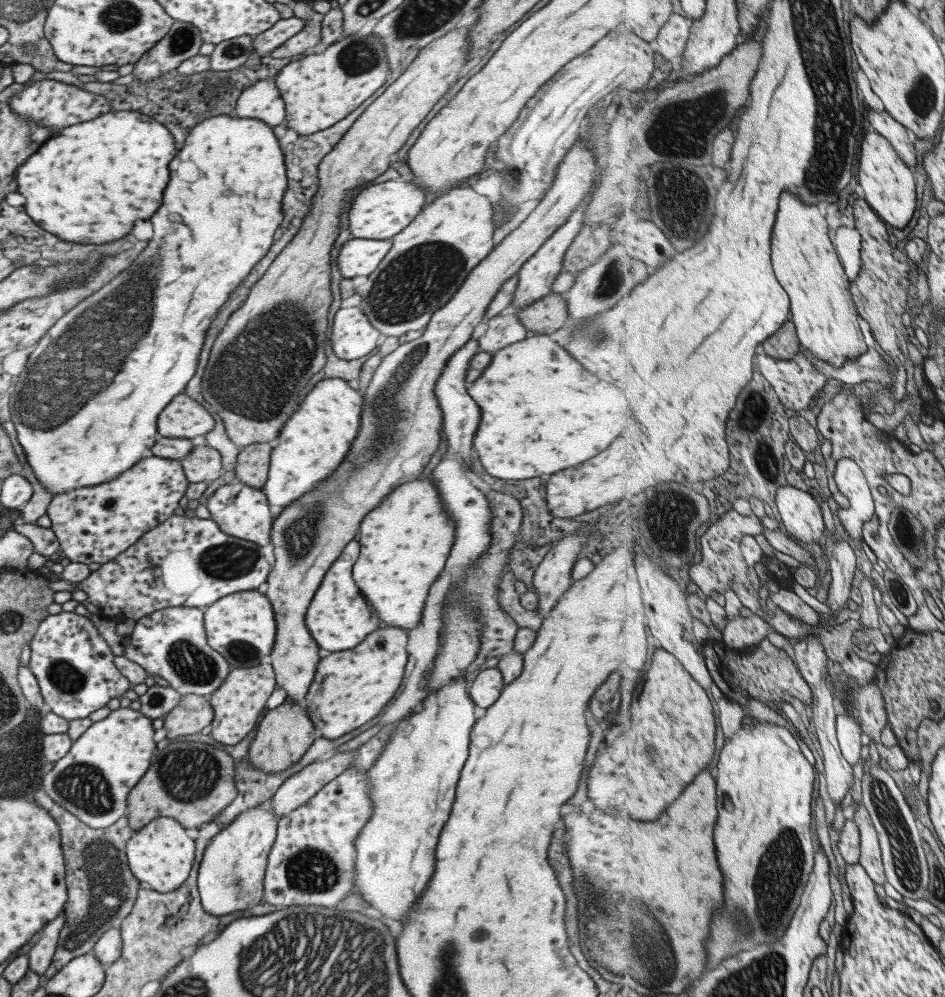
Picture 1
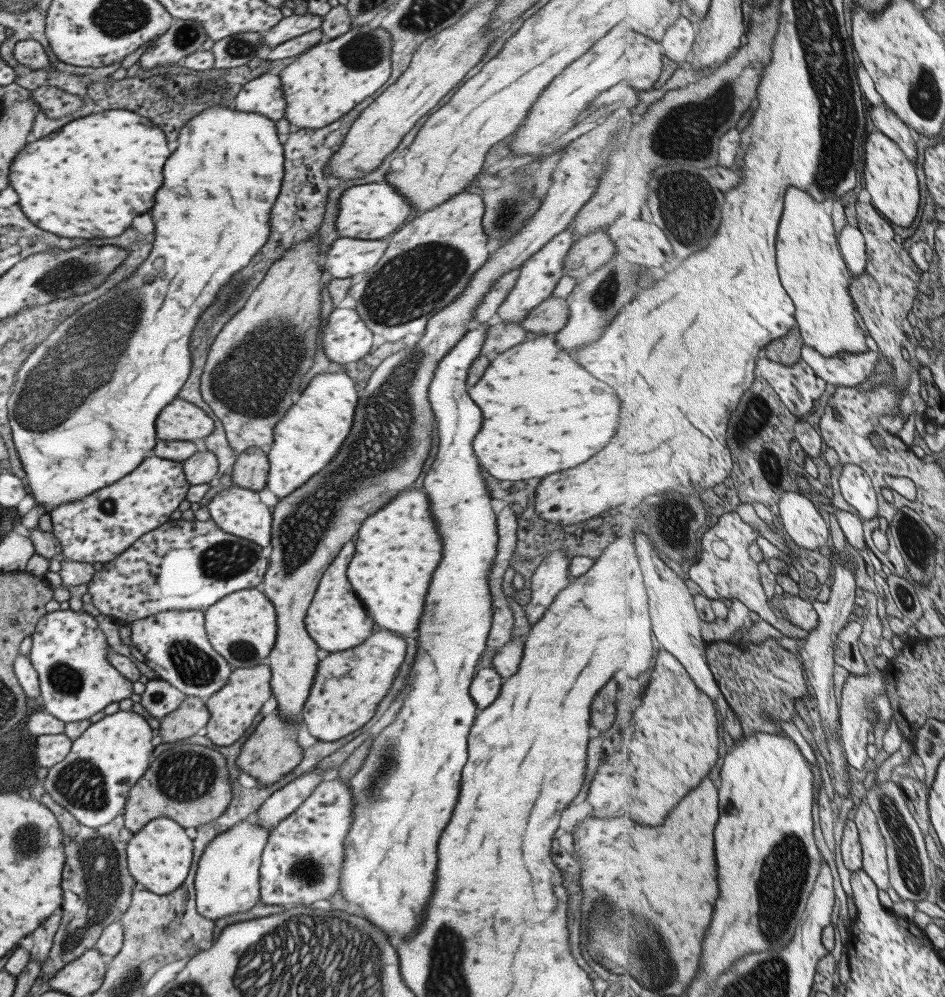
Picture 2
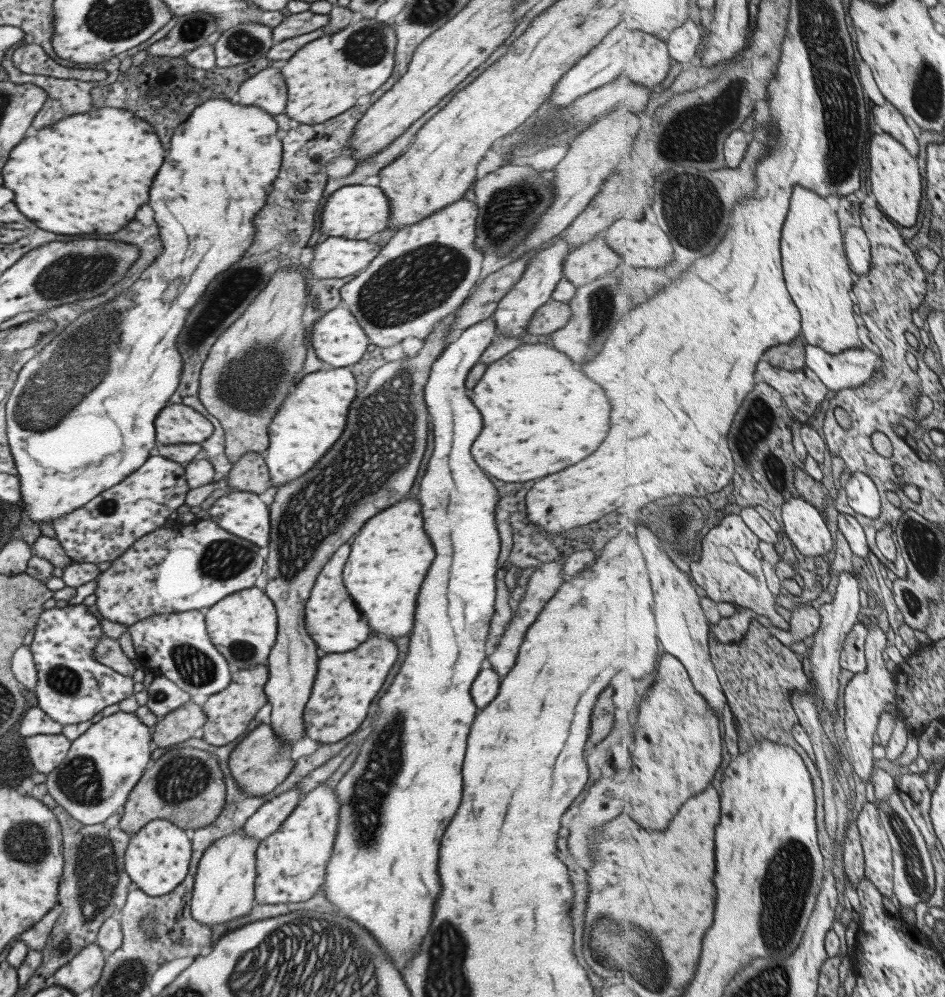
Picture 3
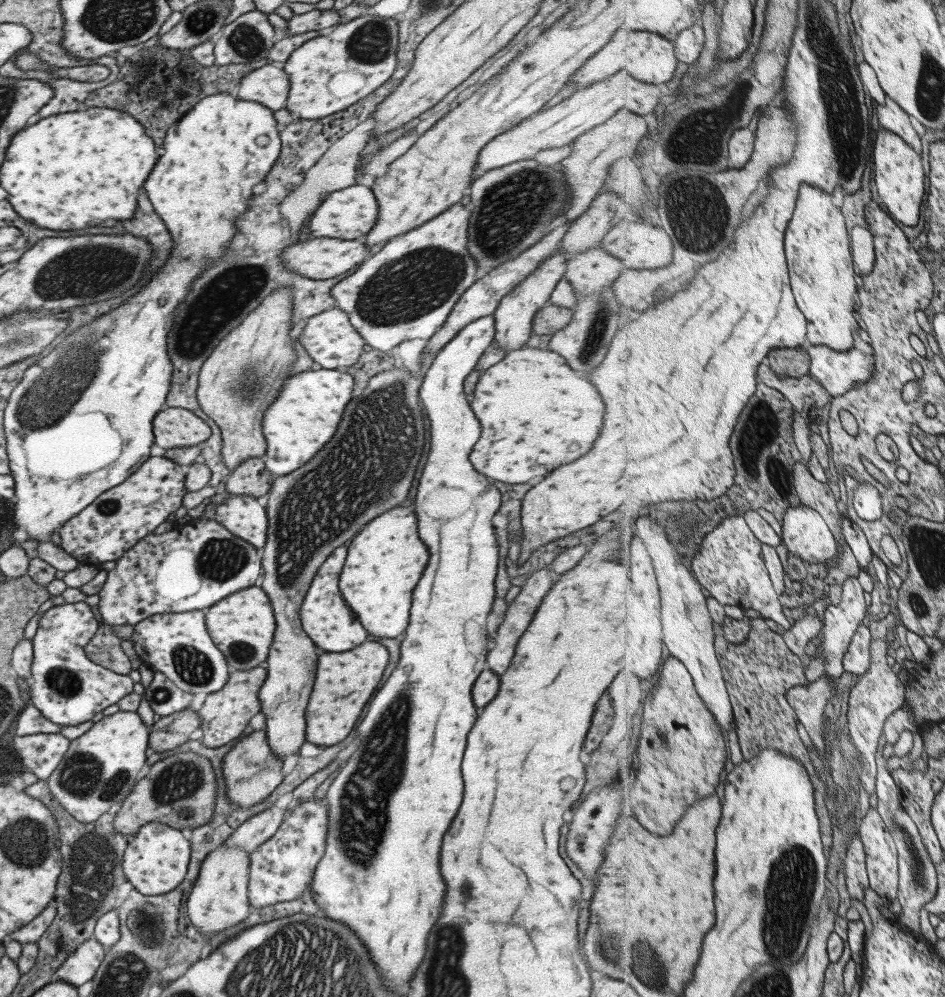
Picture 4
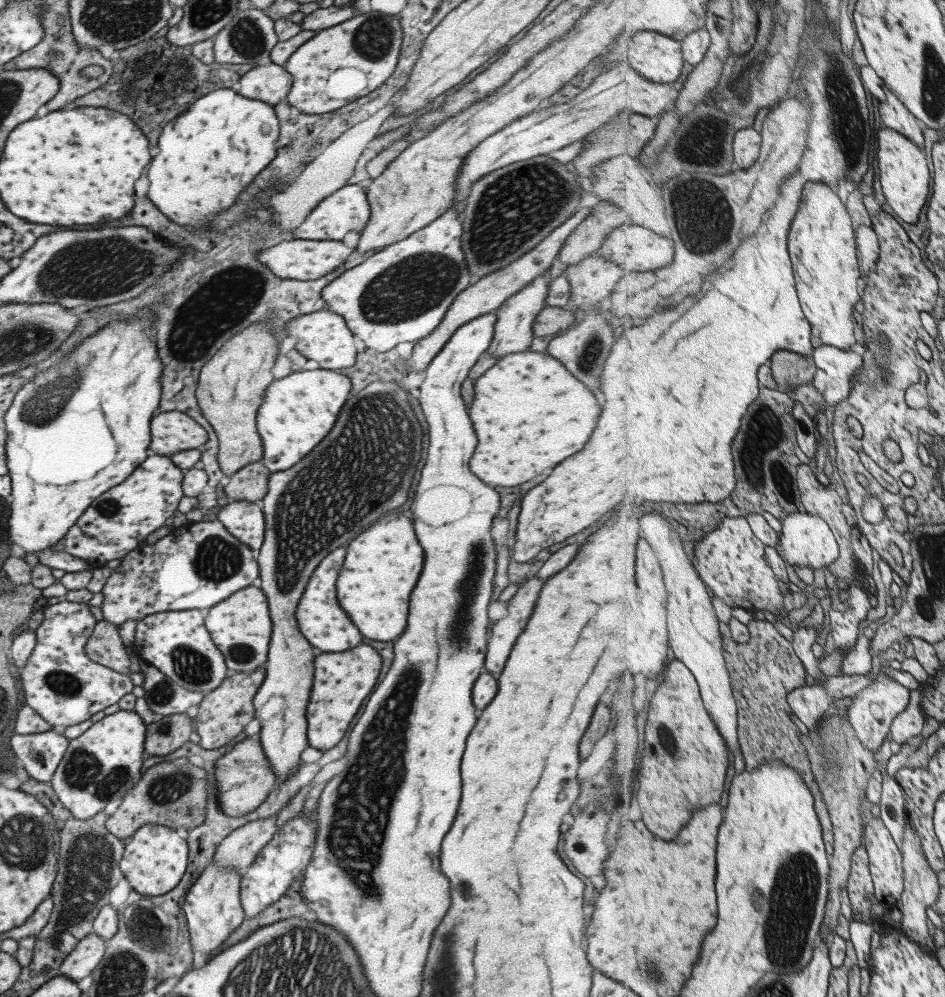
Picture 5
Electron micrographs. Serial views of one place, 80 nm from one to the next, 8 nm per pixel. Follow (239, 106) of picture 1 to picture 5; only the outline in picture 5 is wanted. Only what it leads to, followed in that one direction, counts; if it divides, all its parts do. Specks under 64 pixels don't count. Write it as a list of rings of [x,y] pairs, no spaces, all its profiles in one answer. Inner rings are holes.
[[[268,61],[245,71],[238,78],[237,93],[245,98],[260,100],[272,107],[285,101],[292,78],[282,65]]]

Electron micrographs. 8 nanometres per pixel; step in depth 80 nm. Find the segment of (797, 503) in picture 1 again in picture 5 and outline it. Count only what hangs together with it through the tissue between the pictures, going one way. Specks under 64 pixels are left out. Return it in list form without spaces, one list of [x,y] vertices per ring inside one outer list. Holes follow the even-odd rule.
[[[806,512],[790,514],[782,522],[778,553],[790,565],[810,567],[812,570],[828,567],[840,557],[840,543],[829,523],[820,515]]]

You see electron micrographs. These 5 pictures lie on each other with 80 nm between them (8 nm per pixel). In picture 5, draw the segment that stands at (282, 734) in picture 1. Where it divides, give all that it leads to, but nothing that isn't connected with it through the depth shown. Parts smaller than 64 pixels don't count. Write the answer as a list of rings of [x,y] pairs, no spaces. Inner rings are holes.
[[[258,734],[245,737],[232,749],[217,758],[215,770],[210,772],[210,781],[216,783],[216,800],[227,816],[241,816],[252,812],[265,801],[265,797],[275,787],[275,779],[268,760],[263,754]]]

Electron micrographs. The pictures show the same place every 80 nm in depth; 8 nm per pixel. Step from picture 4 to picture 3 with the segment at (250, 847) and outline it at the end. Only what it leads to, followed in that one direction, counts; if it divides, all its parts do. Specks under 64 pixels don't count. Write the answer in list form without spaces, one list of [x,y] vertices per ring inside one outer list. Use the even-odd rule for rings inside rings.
[[[297,784],[277,796],[270,795],[267,802],[257,808],[240,830],[244,832],[244,836],[263,840],[279,829],[281,823],[289,813],[293,812],[294,806],[299,801]]]

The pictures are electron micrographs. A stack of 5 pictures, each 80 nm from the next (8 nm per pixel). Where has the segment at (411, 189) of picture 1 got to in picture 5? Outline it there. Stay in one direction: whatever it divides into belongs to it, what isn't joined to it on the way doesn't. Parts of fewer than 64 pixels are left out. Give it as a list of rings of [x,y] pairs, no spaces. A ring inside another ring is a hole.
[[[355,184],[343,185],[331,194],[322,198],[312,209],[303,222],[292,230],[292,238],[303,240],[341,240],[350,230],[361,232],[368,218],[371,216],[366,191]]]

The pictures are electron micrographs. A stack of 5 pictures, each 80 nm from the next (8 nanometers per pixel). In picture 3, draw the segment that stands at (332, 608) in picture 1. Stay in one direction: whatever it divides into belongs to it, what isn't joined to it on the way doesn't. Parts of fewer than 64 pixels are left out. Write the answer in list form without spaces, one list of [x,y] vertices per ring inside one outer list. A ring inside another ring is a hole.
[[[349,542],[339,546],[333,552],[333,556],[329,558],[329,562],[325,564],[325,568],[321,568],[321,572],[317,574],[315,584],[311,588],[309,600],[305,602],[305,630],[307,630],[309,638],[313,638],[315,646],[323,652],[353,650],[369,636],[369,628],[367,628],[365,620],[355,610],[351,598],[347,596],[347,592],[341,584],[341,570],[347,560],[347,554],[349,554]]]

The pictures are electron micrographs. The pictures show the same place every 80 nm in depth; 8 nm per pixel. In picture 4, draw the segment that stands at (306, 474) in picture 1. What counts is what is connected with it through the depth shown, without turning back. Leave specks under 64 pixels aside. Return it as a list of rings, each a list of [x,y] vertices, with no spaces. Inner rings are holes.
[[[309,369],[289,375],[261,419],[262,435],[266,442],[261,461],[265,468],[278,477],[309,462],[315,452],[333,436],[343,409],[353,398],[354,386],[353,377],[339,369]]]

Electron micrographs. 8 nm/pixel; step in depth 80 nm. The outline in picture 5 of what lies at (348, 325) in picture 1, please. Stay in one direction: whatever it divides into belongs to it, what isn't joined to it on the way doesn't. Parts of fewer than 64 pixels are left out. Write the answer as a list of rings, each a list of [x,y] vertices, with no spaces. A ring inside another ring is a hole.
[[[317,311],[289,319],[285,334],[295,338],[293,350],[307,361],[315,361],[318,368],[337,371],[355,364],[359,356],[353,345],[354,338],[349,333],[349,328],[343,323],[343,319],[332,311]]]

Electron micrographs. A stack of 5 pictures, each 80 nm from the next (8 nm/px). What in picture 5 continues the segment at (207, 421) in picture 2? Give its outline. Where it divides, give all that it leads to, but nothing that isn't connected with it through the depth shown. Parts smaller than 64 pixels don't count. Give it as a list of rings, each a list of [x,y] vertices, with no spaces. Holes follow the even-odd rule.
[[[177,410],[157,412],[150,418],[149,428],[148,448],[163,457],[197,449],[206,442],[208,435],[189,415]]]

